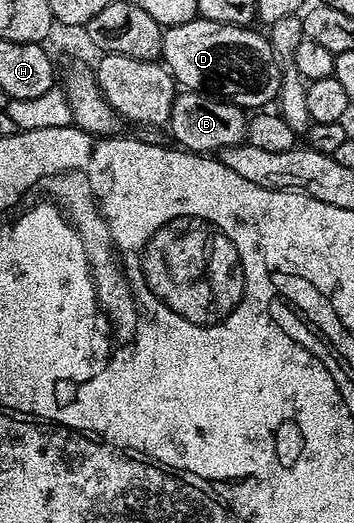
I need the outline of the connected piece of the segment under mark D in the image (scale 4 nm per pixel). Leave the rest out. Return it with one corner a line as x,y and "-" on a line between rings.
196,18
189,22
181,22
181,26
173,26
163,30
163,51
161,63
170,72
176,85
188,92
214,93
220,100
228,100
244,110
263,110
267,104
276,99
281,86
283,70
280,57
271,49
271,41
251,26
242,24
222,24
221,22
209,22
202,18

